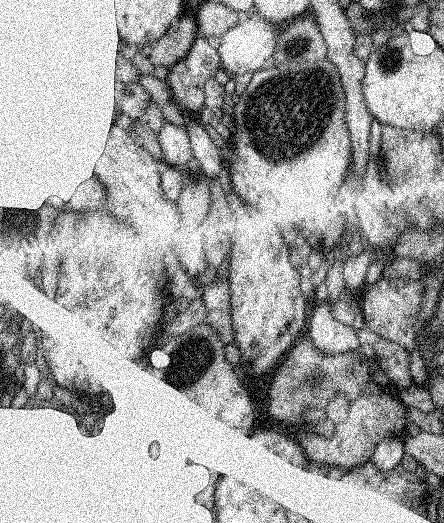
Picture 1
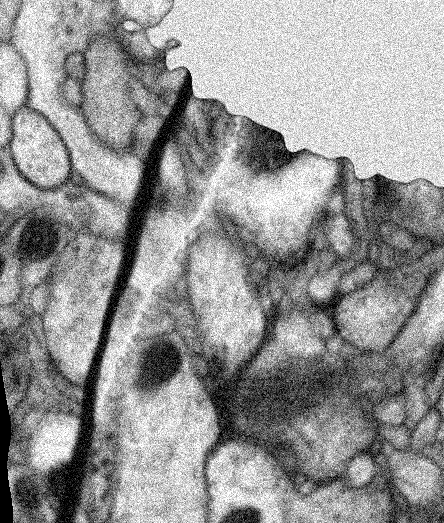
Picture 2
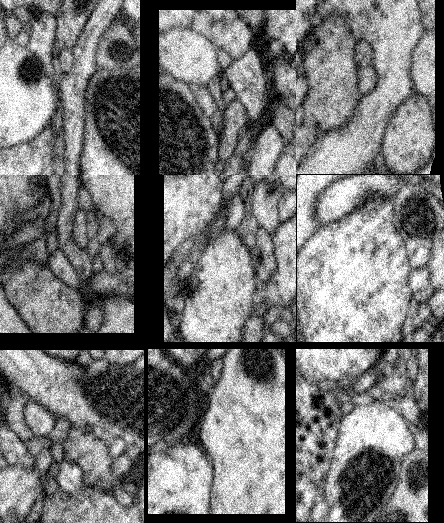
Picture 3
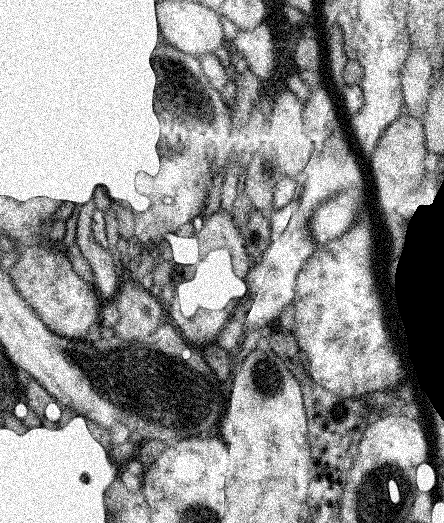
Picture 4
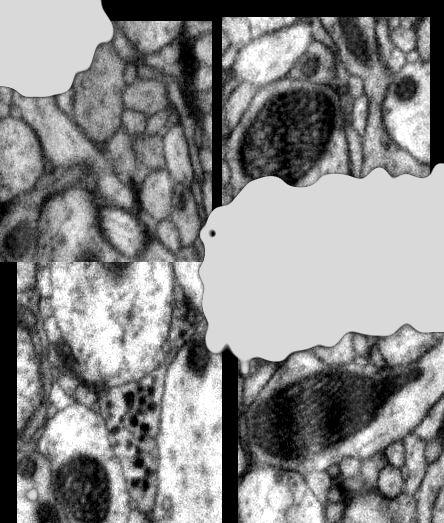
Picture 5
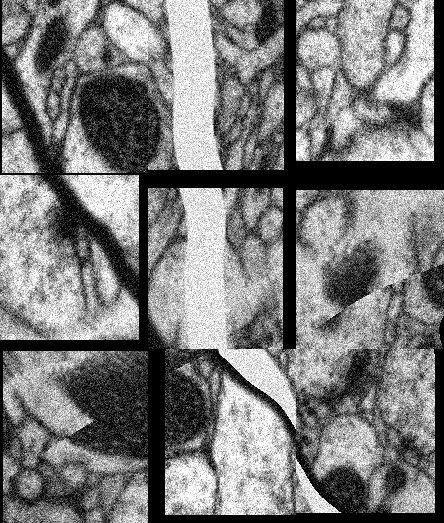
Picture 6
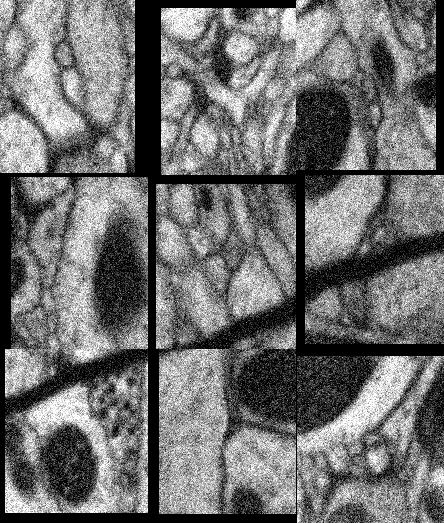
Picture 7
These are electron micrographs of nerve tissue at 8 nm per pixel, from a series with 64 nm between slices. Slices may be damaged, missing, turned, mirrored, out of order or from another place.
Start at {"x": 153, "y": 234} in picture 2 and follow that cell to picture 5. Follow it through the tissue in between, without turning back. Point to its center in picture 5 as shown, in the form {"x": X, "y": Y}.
{"x": 184, "y": 213}

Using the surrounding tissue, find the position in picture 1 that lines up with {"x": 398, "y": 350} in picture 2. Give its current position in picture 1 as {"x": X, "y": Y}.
{"x": 421, "y": 343}

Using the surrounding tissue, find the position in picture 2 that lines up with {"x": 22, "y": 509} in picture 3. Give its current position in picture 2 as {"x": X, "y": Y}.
{"x": 413, "y": 500}

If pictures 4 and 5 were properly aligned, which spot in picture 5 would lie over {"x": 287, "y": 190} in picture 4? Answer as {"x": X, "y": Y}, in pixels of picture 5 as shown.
{"x": 161, "y": 231}

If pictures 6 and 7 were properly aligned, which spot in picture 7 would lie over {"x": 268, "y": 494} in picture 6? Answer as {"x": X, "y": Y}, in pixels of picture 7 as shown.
{"x": 165, "y": 460}

